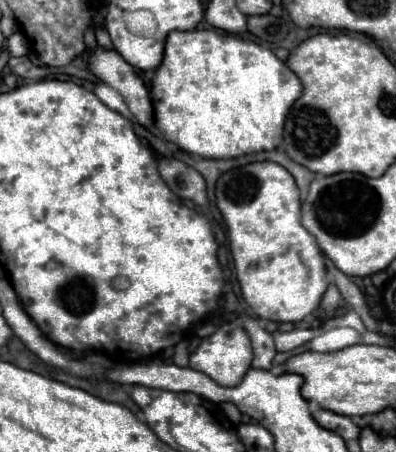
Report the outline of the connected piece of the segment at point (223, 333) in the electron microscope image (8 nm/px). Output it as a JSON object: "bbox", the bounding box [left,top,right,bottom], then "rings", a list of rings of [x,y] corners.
{"bbox":[189,322,253,386],"rings":[[[225,322],[211,336],[203,338],[203,342],[197,346],[197,350],[189,358],[189,368],[207,374],[217,384],[231,386],[231,384],[239,384],[239,380],[249,370],[251,360],[253,360],[253,350],[251,350],[251,340],[245,328],[235,322]]]}

